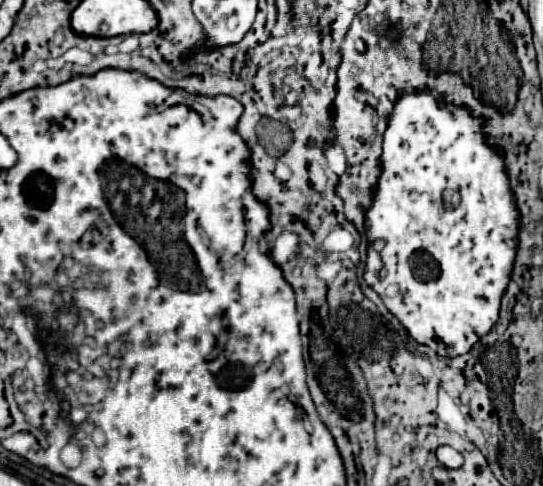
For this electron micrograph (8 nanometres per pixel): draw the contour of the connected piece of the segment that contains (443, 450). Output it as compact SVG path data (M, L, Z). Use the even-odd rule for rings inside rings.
M441 445L437 449L437 459L447 469L459 469L463 465L463 455L459 451L455 451L453 447L447 447L447 445Z

